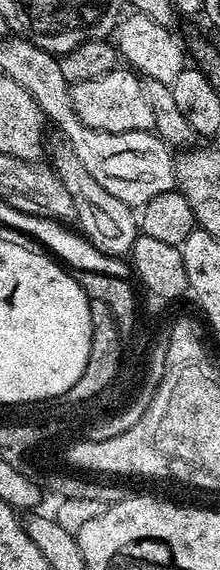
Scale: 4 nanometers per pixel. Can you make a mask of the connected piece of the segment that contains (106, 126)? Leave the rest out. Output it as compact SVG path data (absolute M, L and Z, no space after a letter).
M116 66L100 78L73 85L70 97L79 118L90 128L101 132L149 132L154 126L152 106L144 98L142 80L129 67Z

